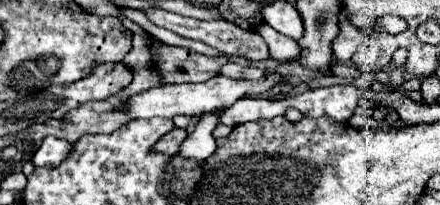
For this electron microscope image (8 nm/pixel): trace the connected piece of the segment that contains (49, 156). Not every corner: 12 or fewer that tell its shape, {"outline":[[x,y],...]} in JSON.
{"outline":[[46,136],[36,150],[34,166],[58,166],[70,142]]}

